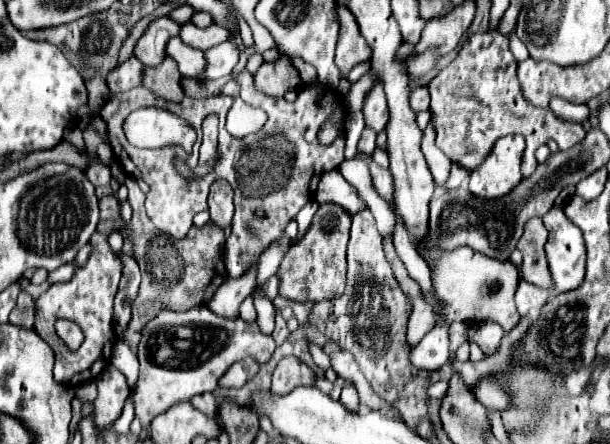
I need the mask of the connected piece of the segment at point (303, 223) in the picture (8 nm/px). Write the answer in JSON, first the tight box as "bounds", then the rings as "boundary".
{"bounds":[290,201,317,245],"boundary":[[[309,201],[309,203],[307,203],[307,205],[305,205],[305,207],[303,207],[303,209],[301,209],[296,215],[295,220],[298,223],[298,234],[294,240],[291,240],[290,245],[293,245],[293,243],[295,243],[295,241],[305,233],[307,225],[309,225],[311,219],[313,219],[313,213],[311,213],[311,211],[313,211],[313,213],[317,211],[317,203],[315,203],[315,201]]]}

